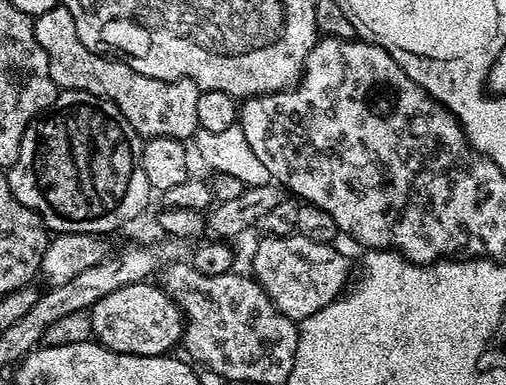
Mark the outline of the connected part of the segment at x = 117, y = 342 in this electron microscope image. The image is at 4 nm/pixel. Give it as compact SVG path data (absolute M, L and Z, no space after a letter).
M154 282L129 284L120 290L112 290L112 294L100 298L100 302L93 304L88 311L94 331L93 339L102 347L111 348L114 352L123 352L129 356L164 356L174 350L174 347L179 347L182 339L182 311L178 309L178 303Z

